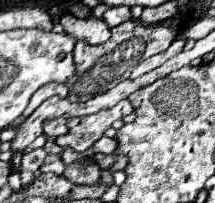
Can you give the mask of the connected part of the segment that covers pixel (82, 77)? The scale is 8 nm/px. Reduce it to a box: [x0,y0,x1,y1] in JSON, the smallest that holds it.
[67,20,175,102]

